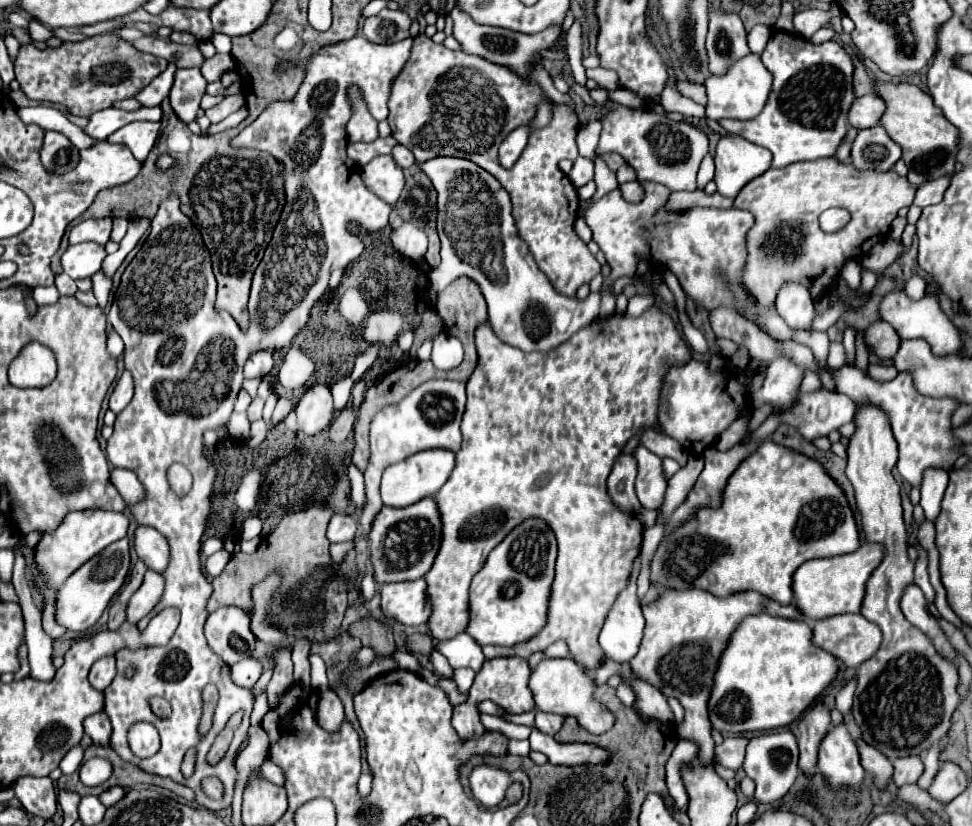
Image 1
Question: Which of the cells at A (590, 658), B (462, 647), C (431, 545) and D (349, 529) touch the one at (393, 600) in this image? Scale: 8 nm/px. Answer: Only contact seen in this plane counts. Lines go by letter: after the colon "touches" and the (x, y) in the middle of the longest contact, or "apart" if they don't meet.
A: touches (426, 599)
B: apart
C: touches (400, 581)
D: apart

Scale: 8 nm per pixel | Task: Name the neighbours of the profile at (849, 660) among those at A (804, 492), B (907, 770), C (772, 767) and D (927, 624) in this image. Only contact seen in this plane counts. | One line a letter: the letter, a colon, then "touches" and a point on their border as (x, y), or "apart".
A: apart
B: apart
C: apart
D: apart

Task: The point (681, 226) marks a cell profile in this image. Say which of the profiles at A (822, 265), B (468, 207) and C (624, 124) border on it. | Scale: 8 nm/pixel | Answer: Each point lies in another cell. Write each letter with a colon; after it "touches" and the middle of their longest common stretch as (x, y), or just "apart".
A: touches (745, 239)
B: touches (599, 303)
C: touches (657, 183)

